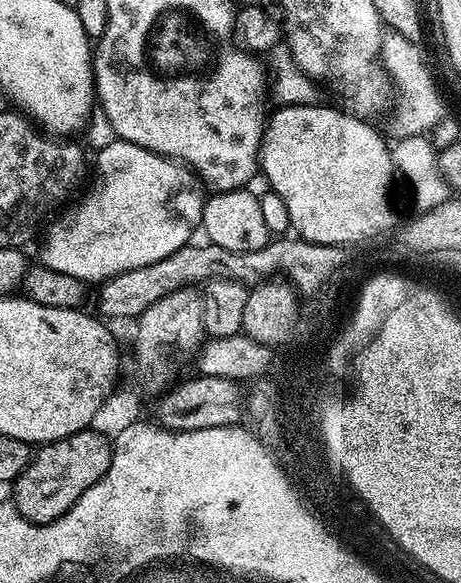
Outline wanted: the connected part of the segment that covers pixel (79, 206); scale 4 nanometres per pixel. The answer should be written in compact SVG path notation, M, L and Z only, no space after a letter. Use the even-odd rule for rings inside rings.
M118 137L98 148L96 155L99 156L95 159L95 180L87 196L80 203L72 202L64 215L56 214L46 224L47 240L38 259L42 266L57 269L57 273L69 273L69 277L77 277L85 285L99 285L121 273L129 273L129 269L153 265L153 261L161 261L161 257L169 257L169 253L177 253L177 249L188 246L192 242L191 234L203 222L205 202L199 176L176 160L166 159Z

